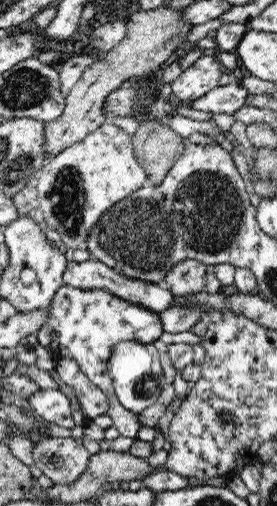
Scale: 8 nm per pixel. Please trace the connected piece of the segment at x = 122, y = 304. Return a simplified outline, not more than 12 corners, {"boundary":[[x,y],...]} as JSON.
{"boundary":[[63,285],[37,340],[75,360],[125,438],[142,424],[113,392],[115,344],[154,343],[157,311]]}

